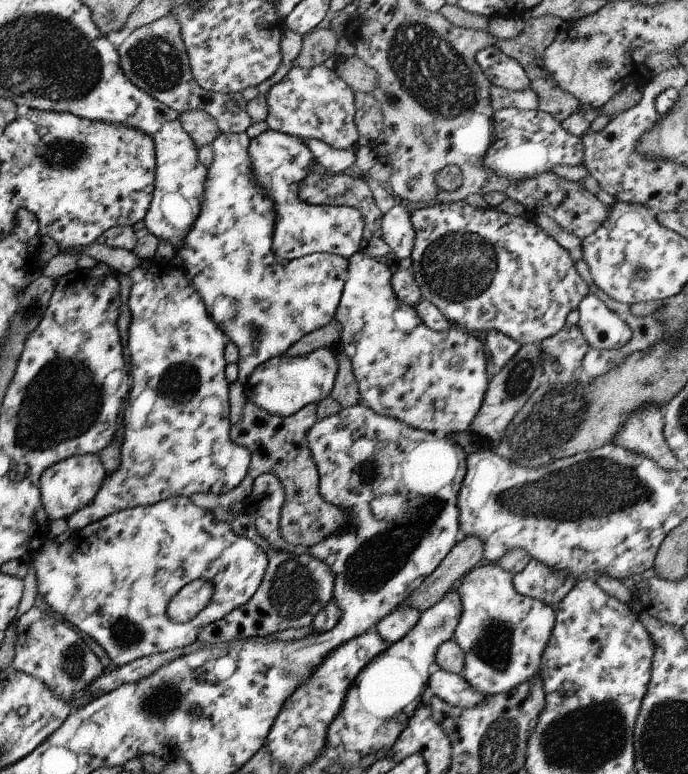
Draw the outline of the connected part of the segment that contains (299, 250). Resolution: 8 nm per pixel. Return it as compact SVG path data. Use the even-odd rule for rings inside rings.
M268 129L249 144L250 159L257 184L276 205L273 250L283 259L294 260L312 253L329 252L349 259L360 251L365 225L362 213L352 205L308 206L299 199L300 183L317 169L314 155L304 140Z

